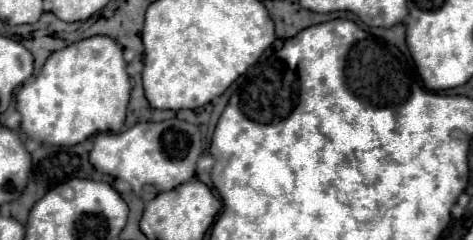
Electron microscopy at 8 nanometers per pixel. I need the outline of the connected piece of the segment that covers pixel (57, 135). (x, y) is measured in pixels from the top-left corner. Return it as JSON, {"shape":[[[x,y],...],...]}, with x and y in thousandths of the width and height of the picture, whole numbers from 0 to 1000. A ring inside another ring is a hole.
{"shape":[[[235,154],[163,171],[108,221],[87,304],[36,379],[44,546],[91,604],[116,613],[150,613],[201,554],[252,546],[264,513],[273,379],[277,346],[264,296],[260,204]]]}

